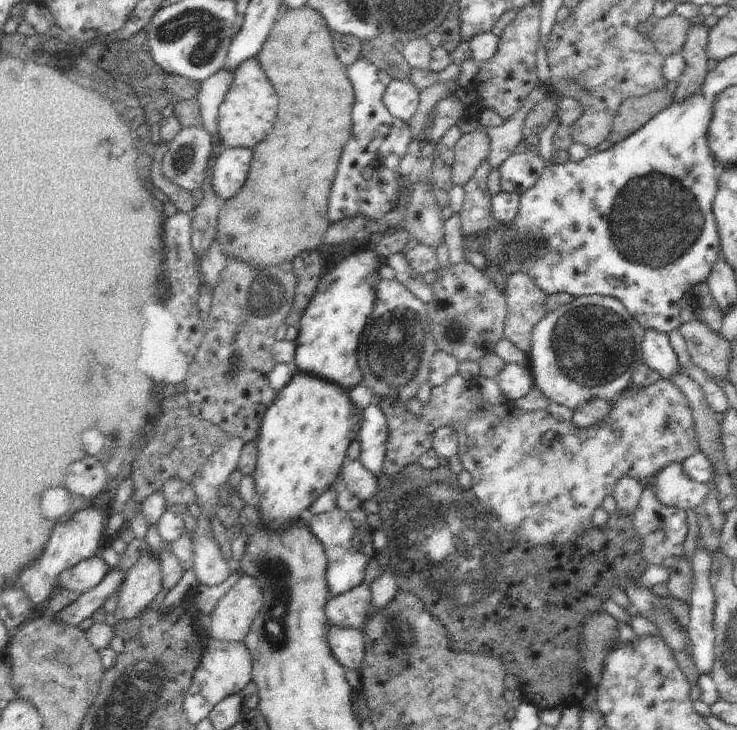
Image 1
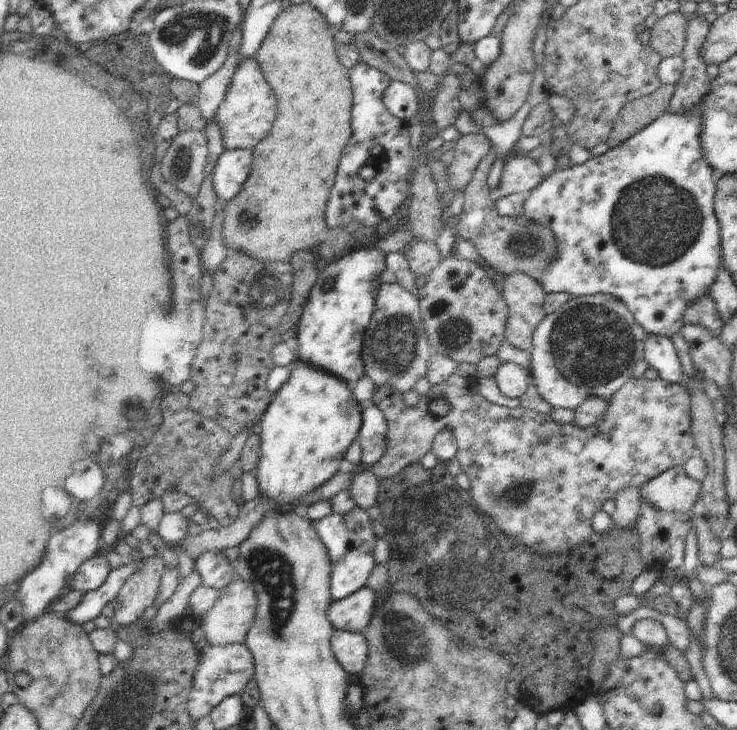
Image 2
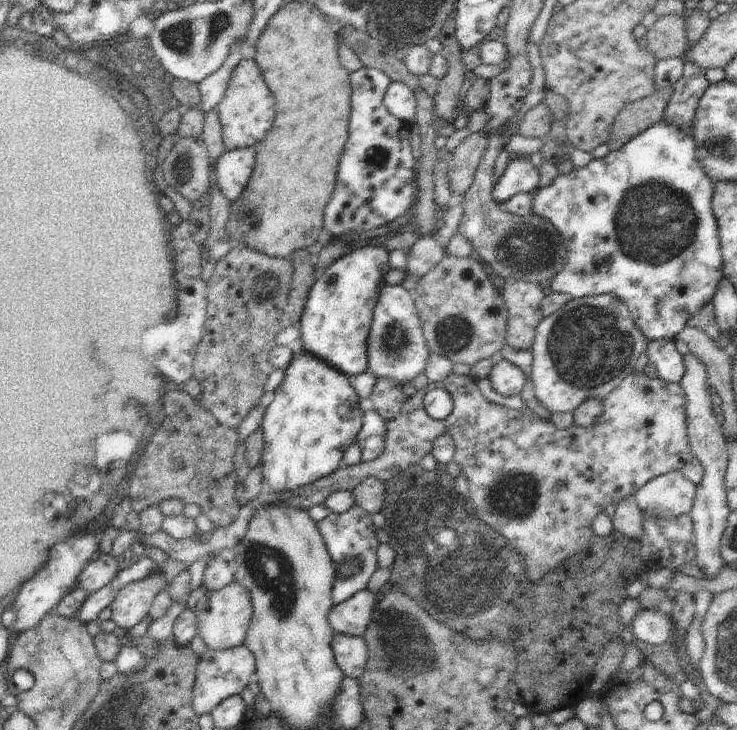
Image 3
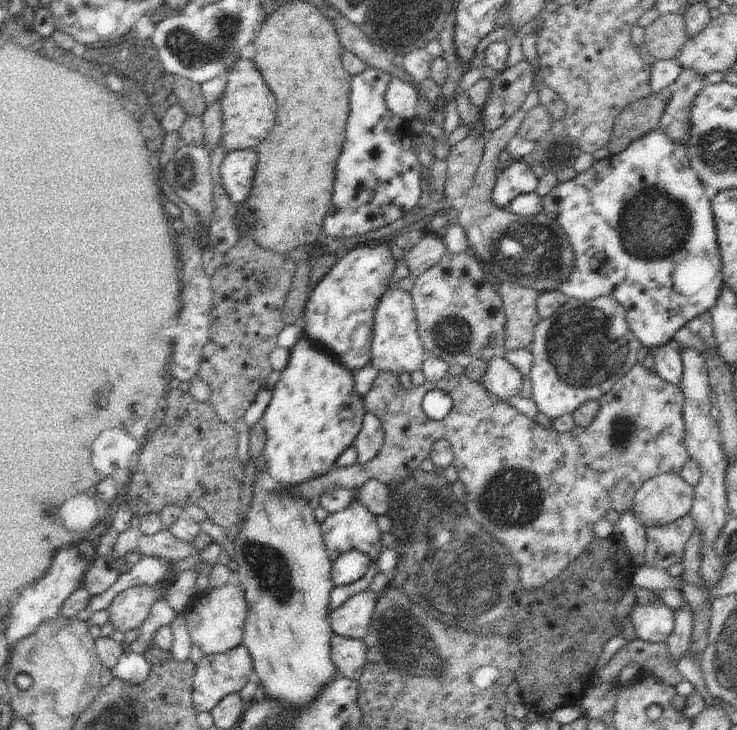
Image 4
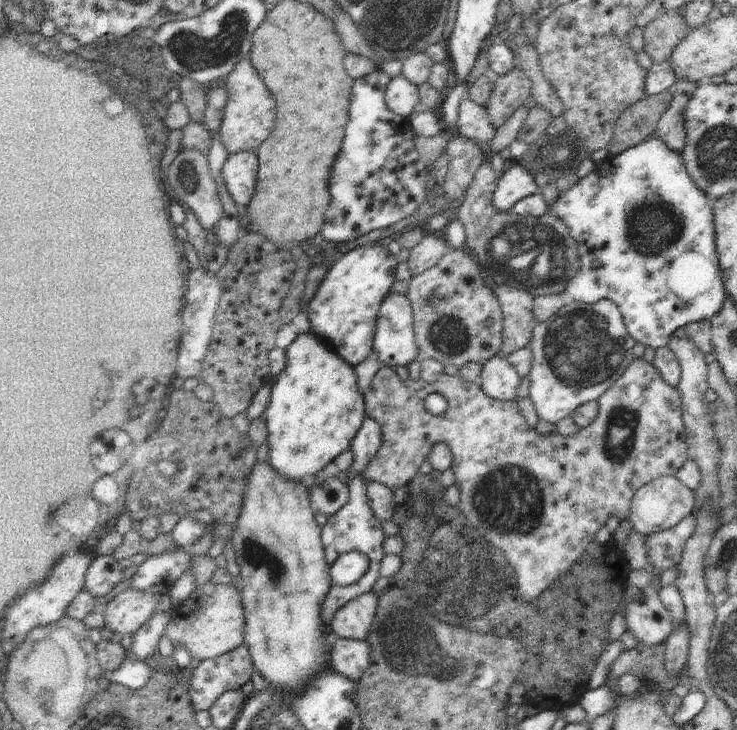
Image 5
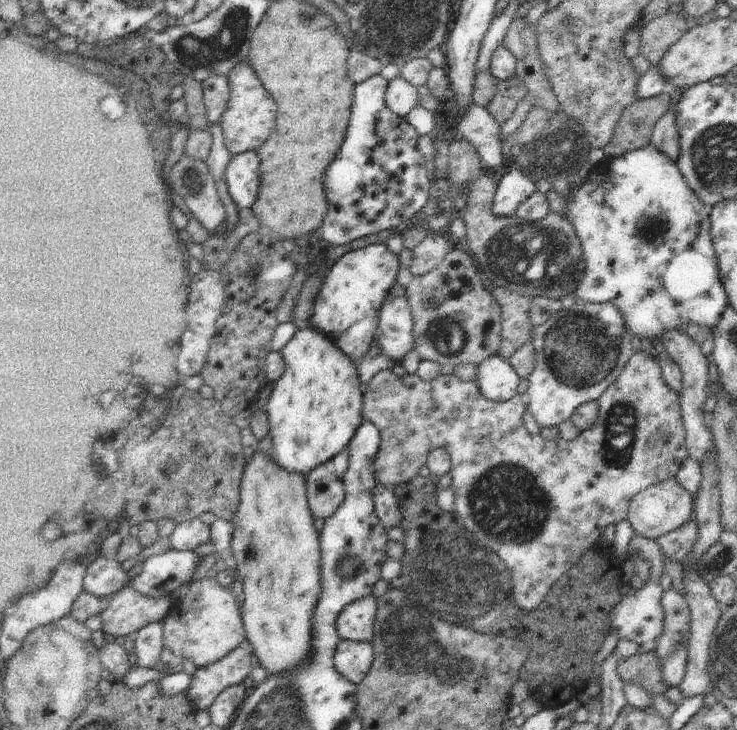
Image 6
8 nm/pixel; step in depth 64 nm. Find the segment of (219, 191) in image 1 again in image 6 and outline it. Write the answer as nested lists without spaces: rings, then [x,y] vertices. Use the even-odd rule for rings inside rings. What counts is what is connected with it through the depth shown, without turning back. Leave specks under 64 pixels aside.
[[[247,151],[234,156],[226,168],[228,193],[241,208],[251,208],[260,187],[260,158],[256,151]]]

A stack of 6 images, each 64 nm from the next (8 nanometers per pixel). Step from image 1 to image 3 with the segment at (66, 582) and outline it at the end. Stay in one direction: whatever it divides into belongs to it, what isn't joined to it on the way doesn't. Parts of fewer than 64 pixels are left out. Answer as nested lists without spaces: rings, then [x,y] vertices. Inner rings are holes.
[[[97,554],[97,556],[82,570],[82,574],[78,576],[76,587],[86,590],[87,593],[96,594],[98,590],[104,588],[120,570],[119,564],[122,558],[114,559],[109,554]]]

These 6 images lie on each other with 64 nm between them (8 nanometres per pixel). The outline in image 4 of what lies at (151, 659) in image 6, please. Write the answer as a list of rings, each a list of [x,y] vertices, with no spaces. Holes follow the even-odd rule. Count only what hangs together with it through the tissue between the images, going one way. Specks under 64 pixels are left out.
[[[166,595],[161,596],[158,602],[154,602],[148,618],[138,629],[138,638],[129,644],[130,652],[144,656],[146,651],[155,646],[154,635],[156,631],[163,626],[170,626],[177,614],[175,610],[168,606]]]

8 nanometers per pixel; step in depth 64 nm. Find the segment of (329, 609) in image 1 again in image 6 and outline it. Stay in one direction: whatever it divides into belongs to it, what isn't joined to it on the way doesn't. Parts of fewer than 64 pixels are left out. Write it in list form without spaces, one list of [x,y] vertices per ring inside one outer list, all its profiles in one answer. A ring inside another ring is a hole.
[[[369,595],[346,606],[339,613],[335,623],[335,630],[340,639],[348,641],[370,641],[373,625],[377,614],[377,599]]]

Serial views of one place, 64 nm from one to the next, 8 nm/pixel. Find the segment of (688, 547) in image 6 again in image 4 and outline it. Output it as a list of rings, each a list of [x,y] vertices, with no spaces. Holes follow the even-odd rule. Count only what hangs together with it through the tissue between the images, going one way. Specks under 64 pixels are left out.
[[[691,513],[668,526],[650,526],[645,531],[646,548],[644,565],[666,570],[672,564],[680,563],[684,556],[686,542],[696,528]]]

